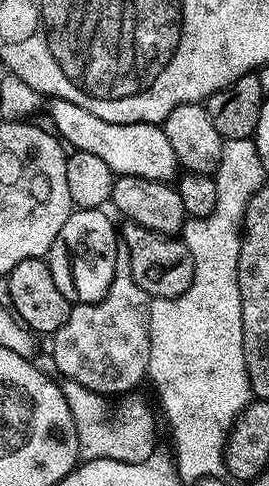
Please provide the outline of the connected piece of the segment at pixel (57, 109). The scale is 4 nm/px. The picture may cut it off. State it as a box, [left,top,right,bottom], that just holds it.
[50,98,179,181]

